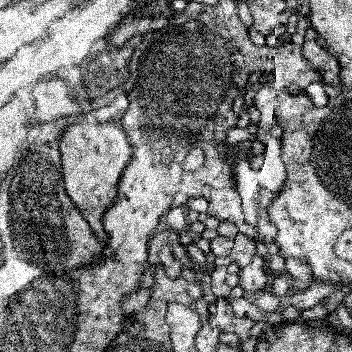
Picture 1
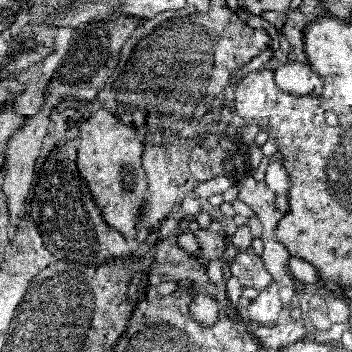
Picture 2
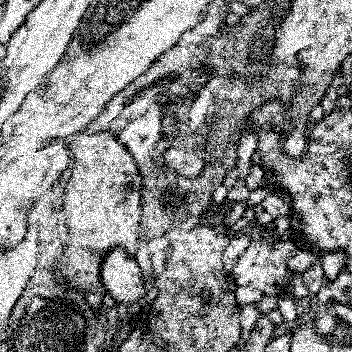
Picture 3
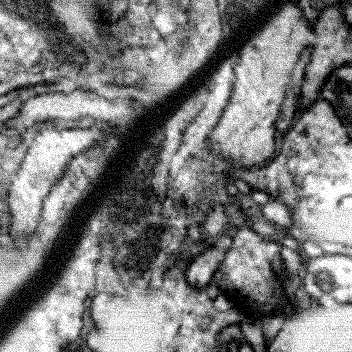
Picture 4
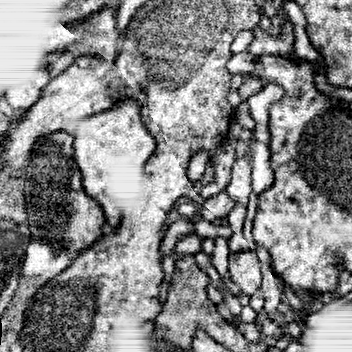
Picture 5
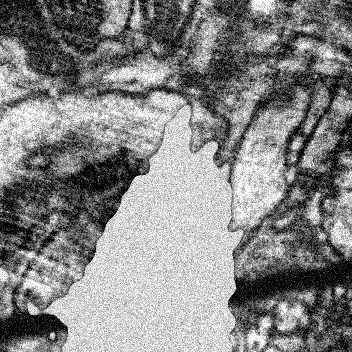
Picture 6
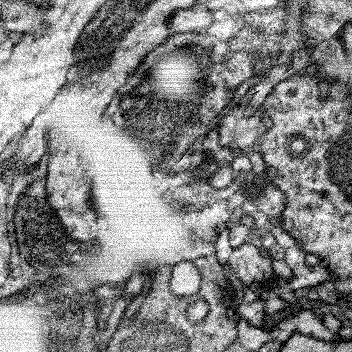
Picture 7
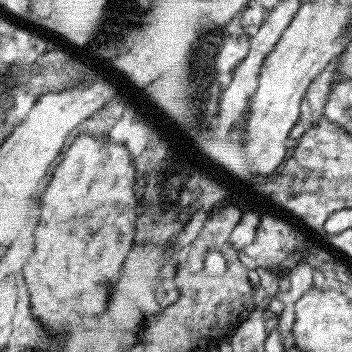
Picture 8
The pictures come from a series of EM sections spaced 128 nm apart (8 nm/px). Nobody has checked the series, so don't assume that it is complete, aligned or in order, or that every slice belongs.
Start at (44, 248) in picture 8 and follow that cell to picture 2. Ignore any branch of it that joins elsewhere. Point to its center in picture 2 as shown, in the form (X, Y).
(110, 158)

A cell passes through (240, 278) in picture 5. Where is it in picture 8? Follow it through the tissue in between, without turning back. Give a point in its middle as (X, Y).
(279, 236)

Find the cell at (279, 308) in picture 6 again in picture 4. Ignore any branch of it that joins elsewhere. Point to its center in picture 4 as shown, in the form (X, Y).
(283, 350)

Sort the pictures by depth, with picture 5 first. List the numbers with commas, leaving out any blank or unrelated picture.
5, 1, 2, 7, 3, 8, 4, 6

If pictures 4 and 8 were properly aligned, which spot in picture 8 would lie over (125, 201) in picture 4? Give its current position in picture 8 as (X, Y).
(156, 209)

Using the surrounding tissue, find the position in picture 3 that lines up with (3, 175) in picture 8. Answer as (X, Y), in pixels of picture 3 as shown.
(14, 169)

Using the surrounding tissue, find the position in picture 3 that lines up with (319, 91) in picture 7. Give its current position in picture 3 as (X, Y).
(323, 94)

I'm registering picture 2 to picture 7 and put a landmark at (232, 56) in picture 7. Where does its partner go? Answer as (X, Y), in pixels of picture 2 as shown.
(227, 46)

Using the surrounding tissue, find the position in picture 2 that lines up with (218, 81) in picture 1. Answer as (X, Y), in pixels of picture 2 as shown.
(206, 64)

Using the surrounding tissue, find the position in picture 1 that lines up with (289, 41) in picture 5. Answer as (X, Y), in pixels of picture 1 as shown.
(308, 39)

